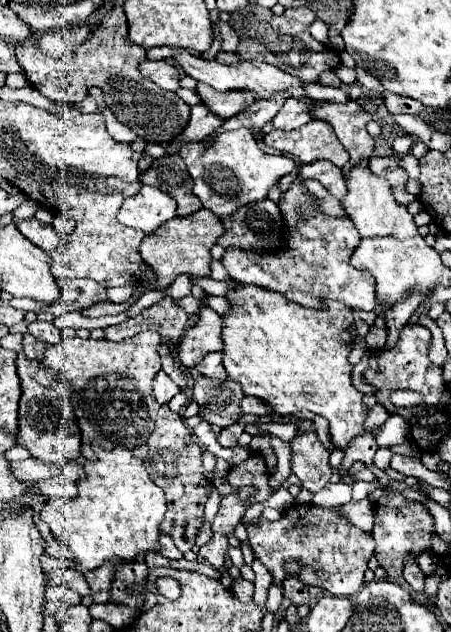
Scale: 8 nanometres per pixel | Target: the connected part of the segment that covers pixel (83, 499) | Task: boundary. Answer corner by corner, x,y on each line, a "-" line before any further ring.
93,442
93,452
97,460
85,460
83,470
85,478
77,482
79,494
71,500
57,502
57,498
47,500
45,508
41,510
41,518
49,524
51,532
65,542
77,556
77,564
81,570
95,570
107,558
119,556
123,560
133,560
137,554
145,554
157,548
159,538
159,522
165,516
165,492
149,478
145,464
141,458
135,458
127,448
113,448
103,450
97,442

